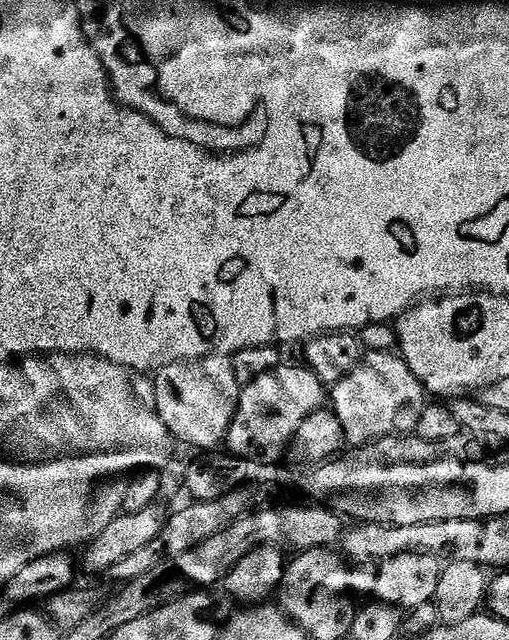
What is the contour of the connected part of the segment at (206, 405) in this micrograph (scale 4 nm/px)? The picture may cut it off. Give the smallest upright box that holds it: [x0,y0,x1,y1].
[153,354,240,450]

